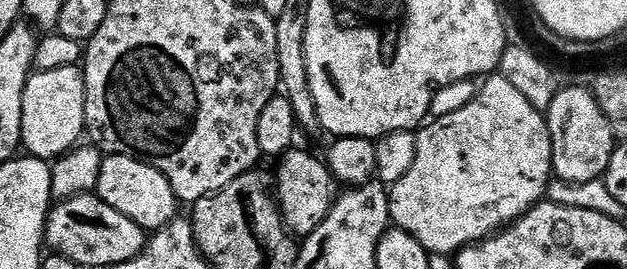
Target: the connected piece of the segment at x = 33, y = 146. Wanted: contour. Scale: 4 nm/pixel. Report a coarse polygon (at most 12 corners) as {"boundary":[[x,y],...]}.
{"boundary":[[78,66],[35,71],[21,147],[54,161],[84,138]]}

